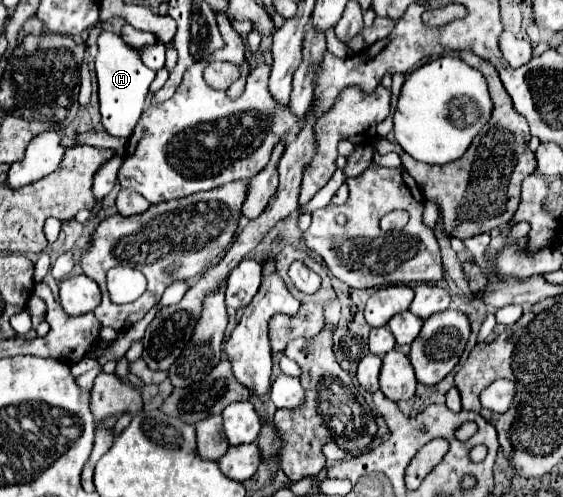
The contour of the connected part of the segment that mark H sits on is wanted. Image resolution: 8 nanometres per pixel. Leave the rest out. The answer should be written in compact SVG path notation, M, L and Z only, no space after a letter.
M109 30L99 34L97 48L99 52L95 56L95 72L99 80L101 122L109 134L119 136L119 138L129 138L133 134L135 124L141 118L143 104L149 94L149 84L155 80L155 70L147 68L141 62L139 54L133 48L125 46L125 42Z

